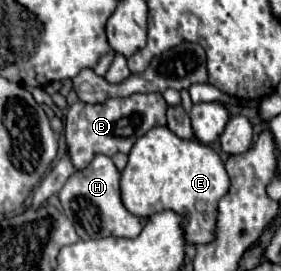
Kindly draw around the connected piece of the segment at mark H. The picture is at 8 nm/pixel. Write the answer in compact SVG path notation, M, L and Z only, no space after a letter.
M97 155L83 171L75 171L65 183L65 187L59 191L59 199L69 221L73 221L77 227L83 227L89 239L109 235L133 239L143 229L141 221L123 207L119 193L119 171L113 161L105 155Z

